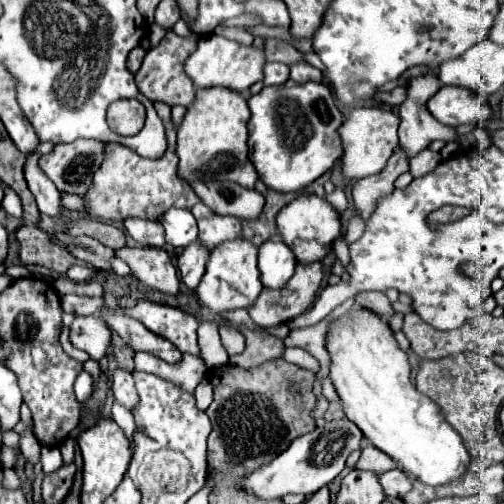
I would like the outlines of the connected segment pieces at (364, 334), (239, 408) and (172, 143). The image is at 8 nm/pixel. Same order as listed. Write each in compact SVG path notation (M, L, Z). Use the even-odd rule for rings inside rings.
M364 308L350 310L354 312L354 316L346 312L338 320L338 324L334 324L334 332L326 336L326 350L332 356L330 378L344 404L346 418L362 430L372 446L386 452L402 470L410 472L416 480L428 486L444 486L456 482L470 468L470 454L462 442L462 436L444 420L438 404L414 388L410 380L408 356L398 348L398 342L388 324L380 316L374 316L374 312L366 312Z
M278 358L256 368L240 368L234 364L210 368L206 372L206 378L214 388L214 402L206 410L212 422L212 434L208 436L208 466L212 468L212 472L222 472L238 480L238 476L246 476L246 472L252 472L252 468L260 468L262 464L268 464L274 456L282 454L294 438L304 436L316 428L316 422L310 416L316 402L312 394L314 372L310 370L298 368Z
M154 102L154 108L160 114L160 120L166 120L168 148L166 148L164 156L156 158L156 160L148 160L148 158L138 156L128 146L108 143L102 166L94 173L96 180L90 186L90 192L84 196L88 200L92 218L122 222L126 218L138 216L138 218L144 218L144 220L158 220L172 206L190 210L198 202L198 196L194 194L190 184L178 176L178 156L174 152L174 148L176 148L176 128L172 126L170 106L162 104L162 102Z

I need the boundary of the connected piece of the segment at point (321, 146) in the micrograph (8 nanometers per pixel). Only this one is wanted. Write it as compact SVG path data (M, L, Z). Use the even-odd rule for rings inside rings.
M288 80L280 86L264 86L256 96L248 98L252 112L250 130L250 160L260 174L260 180L278 192L300 192L342 156L340 126L344 114L336 106L330 88L324 82L298 84Z

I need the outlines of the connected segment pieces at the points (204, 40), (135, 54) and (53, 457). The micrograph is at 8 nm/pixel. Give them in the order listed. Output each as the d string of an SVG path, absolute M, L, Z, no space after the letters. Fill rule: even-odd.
M218 34L202 36L198 40L198 48L194 54L188 56L184 64L184 72L192 78L196 88L212 88L212 86L224 86L230 90L248 90L254 82L264 78L264 48L256 48L254 44L244 46L236 40L228 40Z
M136 46L136 48L128 54L128 70L136 74L136 72L140 70L140 66L142 66L144 56L146 56L146 50L144 50L144 48L140 48L140 46Z
M44 446L42 448L42 470L44 470L44 474L58 470L58 466L62 466L60 450L56 446L52 446L52 448Z

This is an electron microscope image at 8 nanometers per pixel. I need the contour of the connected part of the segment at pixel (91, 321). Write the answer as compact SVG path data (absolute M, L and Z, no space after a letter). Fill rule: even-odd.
M78 316L70 326L70 342L88 352L92 360L102 360L110 346L112 332L102 324L100 316Z

